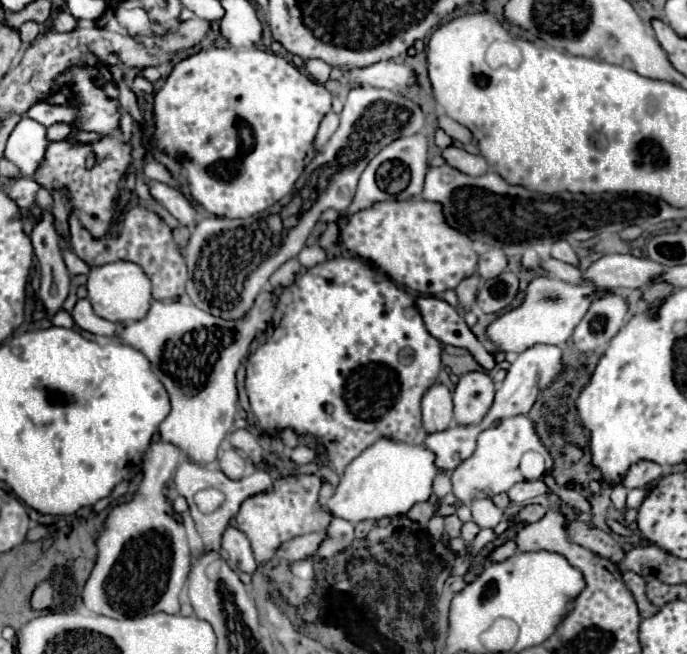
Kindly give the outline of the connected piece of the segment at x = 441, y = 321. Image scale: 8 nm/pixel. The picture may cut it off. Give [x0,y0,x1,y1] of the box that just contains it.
[416,297,496,371]

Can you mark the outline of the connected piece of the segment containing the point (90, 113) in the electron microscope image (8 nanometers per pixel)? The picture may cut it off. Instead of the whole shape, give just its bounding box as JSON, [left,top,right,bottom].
[64,65,120,135]

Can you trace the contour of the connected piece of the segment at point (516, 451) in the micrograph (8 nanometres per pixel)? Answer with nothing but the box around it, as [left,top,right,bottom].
[452,415,554,505]

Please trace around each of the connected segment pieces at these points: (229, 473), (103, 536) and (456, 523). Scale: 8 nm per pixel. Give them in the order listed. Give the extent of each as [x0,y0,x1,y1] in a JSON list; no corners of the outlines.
[[218,449,246,481],[84,441,192,619],[444,515,460,537]]

